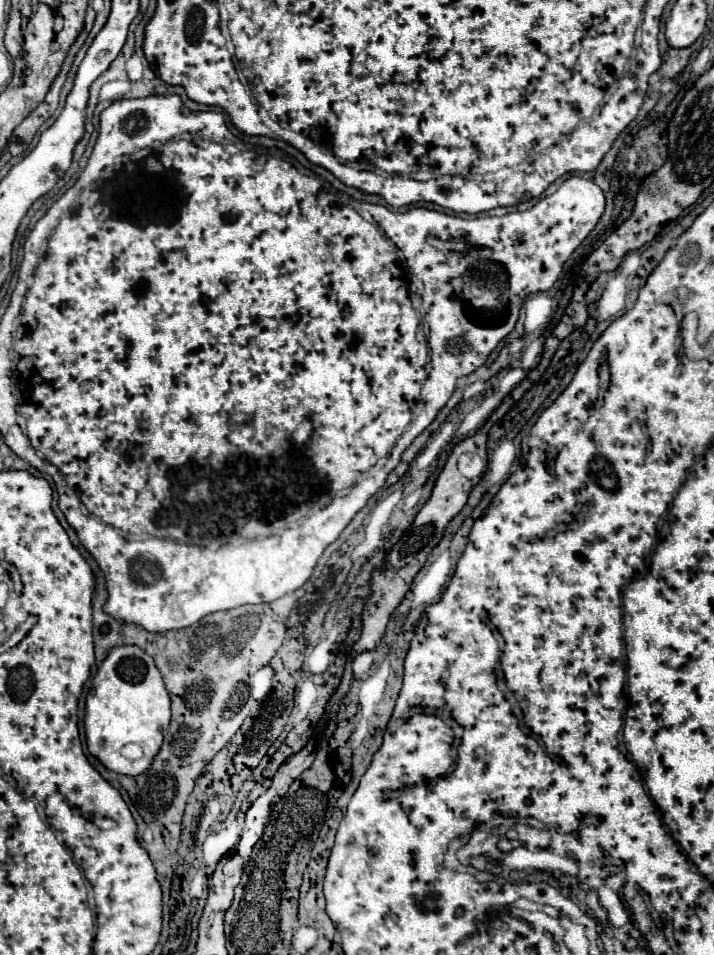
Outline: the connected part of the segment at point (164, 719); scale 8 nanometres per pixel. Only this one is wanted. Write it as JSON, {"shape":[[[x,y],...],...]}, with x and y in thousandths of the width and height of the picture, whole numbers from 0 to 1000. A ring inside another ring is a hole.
{"shape":[[[186,675],[161,677],[139,696],[122,728],[119,770],[125,788],[153,807],[192,814],[209,805],[214,793],[223,788],[237,753],[237,726],[214,690],[200,680]],[[181,780],[192,780],[197,788],[178,788]]]}

